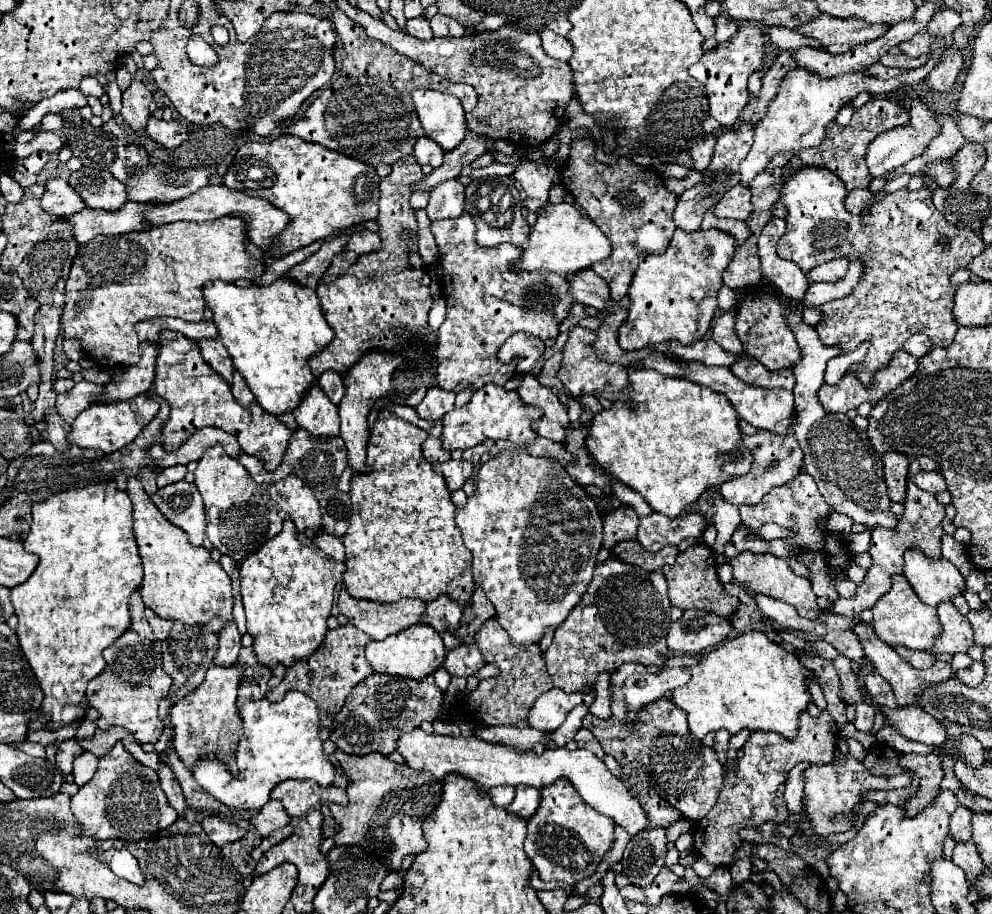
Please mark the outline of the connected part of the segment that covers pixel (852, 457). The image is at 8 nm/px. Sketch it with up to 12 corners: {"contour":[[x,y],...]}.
{"contour":[[802,304],[786,316],[802,360],[794,434],[836,512],[894,528],[882,456],[816,392],[842,344],[822,346]]}

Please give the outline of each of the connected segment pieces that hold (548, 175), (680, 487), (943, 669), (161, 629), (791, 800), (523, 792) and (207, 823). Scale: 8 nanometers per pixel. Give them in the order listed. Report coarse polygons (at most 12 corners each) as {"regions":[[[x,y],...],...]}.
{"regions":[[[522,162],[510,178],[528,194],[526,206],[538,212],[548,204],[556,168]],[[646,368],[586,450],[676,518],[750,470],[724,394]],[[856,622],[864,656],[894,688],[900,706],[916,704],[920,686],[952,678],[952,662],[916,670]],[[146,610],[146,620],[158,640],[164,640],[172,628],[170,620],[158,618]],[[801,762],[788,773],[784,798],[788,812],[801,812],[803,788],[799,773],[809,766]],[[516,786],[506,810],[530,818],[540,804],[540,790]],[[206,816],[200,824],[218,848],[236,842],[246,828],[218,816]]]}

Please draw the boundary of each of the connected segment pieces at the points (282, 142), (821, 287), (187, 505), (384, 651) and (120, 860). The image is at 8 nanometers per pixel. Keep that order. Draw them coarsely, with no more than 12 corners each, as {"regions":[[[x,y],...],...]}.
{"regions":[[[282,134],[224,186],[290,216],[272,258],[376,220],[368,164]],[[862,258],[850,262],[834,284],[810,284],[804,306],[822,306],[844,298],[858,286]],[[196,484],[160,488],[152,502],[202,546],[206,520]],[[414,624],[366,644],[374,672],[422,680],[444,662],[440,634]],[[128,852],[104,856],[112,872],[140,884],[144,880],[138,860]]]}

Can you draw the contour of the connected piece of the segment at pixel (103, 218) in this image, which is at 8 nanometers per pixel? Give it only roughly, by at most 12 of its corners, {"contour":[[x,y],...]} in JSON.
{"contour":[[126,202],[114,212],[84,208],[64,218],[76,242],[142,230],[150,204]]}

